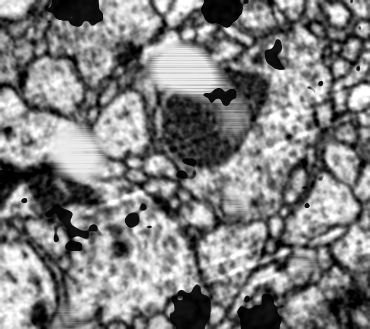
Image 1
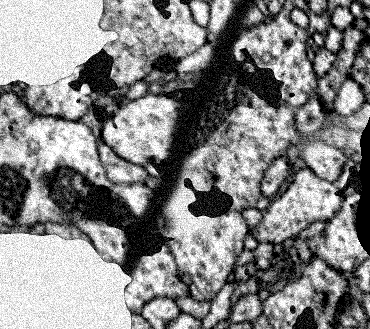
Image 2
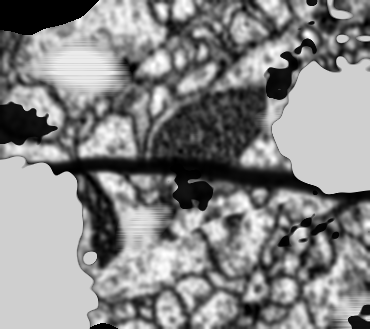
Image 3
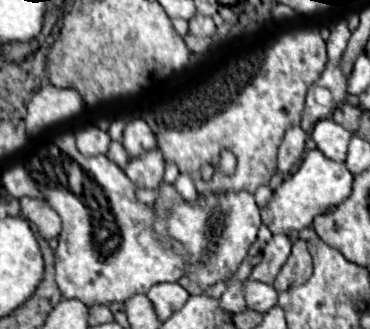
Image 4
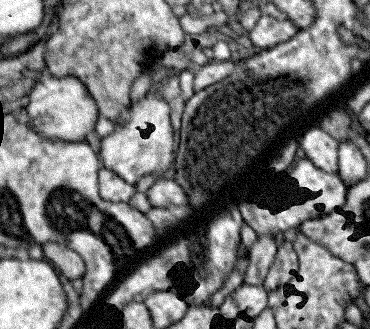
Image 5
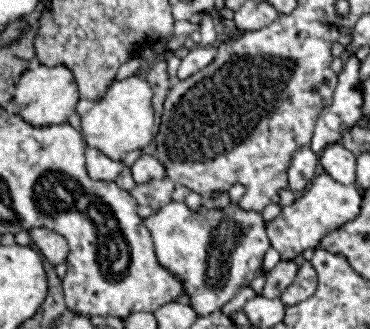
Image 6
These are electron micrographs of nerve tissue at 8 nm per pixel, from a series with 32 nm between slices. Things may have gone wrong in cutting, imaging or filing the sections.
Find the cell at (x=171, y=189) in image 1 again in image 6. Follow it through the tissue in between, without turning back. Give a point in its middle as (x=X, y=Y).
(x=158, y=193)

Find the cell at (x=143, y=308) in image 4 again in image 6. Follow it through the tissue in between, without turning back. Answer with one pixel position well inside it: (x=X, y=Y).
(x=142, y=328)

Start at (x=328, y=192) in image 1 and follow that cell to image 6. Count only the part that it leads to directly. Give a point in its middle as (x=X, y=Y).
(x=328, y=205)

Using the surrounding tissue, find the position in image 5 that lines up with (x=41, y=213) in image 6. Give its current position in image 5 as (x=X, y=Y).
(x=53, y=231)

